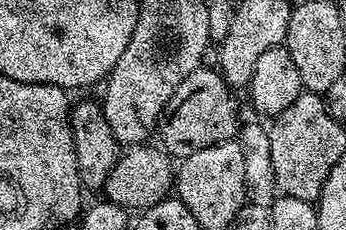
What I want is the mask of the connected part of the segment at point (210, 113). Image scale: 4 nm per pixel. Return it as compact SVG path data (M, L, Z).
M201 65L189 73L189 77L173 89L173 97L169 97L159 116L157 139L159 135L162 150L172 157L186 157L197 153L197 149L234 140L240 128L240 108L231 95L234 95L232 88L224 82L218 70L206 71L206 66Z

